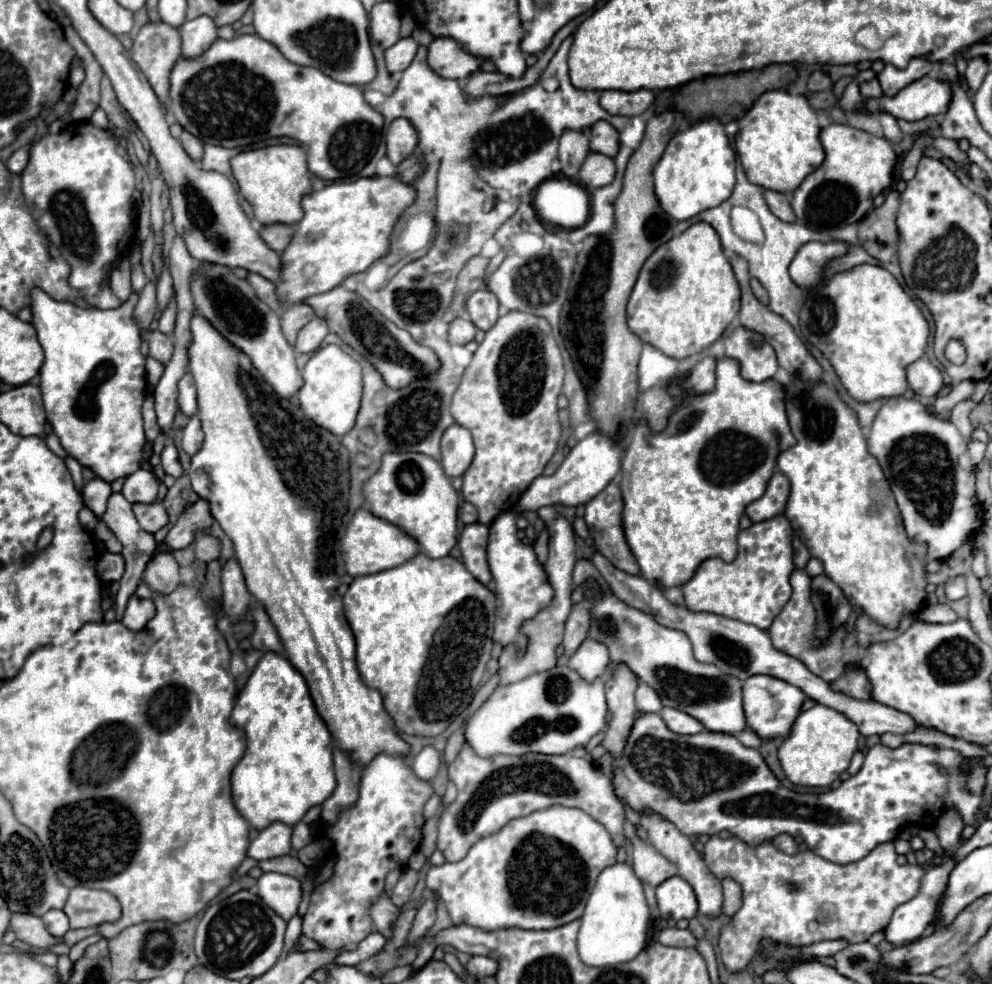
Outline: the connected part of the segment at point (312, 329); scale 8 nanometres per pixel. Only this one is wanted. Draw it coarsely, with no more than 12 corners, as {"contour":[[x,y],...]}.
{"contour":[[322,318],[298,334],[296,352],[314,352],[328,334]]}

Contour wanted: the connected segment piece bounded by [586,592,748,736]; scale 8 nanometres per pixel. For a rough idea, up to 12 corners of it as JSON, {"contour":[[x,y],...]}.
{"contour":[[614,596],[588,636],[708,732],[748,728],[742,682]]}

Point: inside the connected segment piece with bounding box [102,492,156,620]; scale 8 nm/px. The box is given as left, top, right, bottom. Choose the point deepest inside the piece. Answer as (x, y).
(139, 546)

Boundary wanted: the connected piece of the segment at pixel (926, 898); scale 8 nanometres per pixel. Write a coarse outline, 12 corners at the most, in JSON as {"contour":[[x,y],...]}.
{"contour":[[956,862],[926,866],[916,898],[894,910],[886,942],[904,946],[934,920]]}

